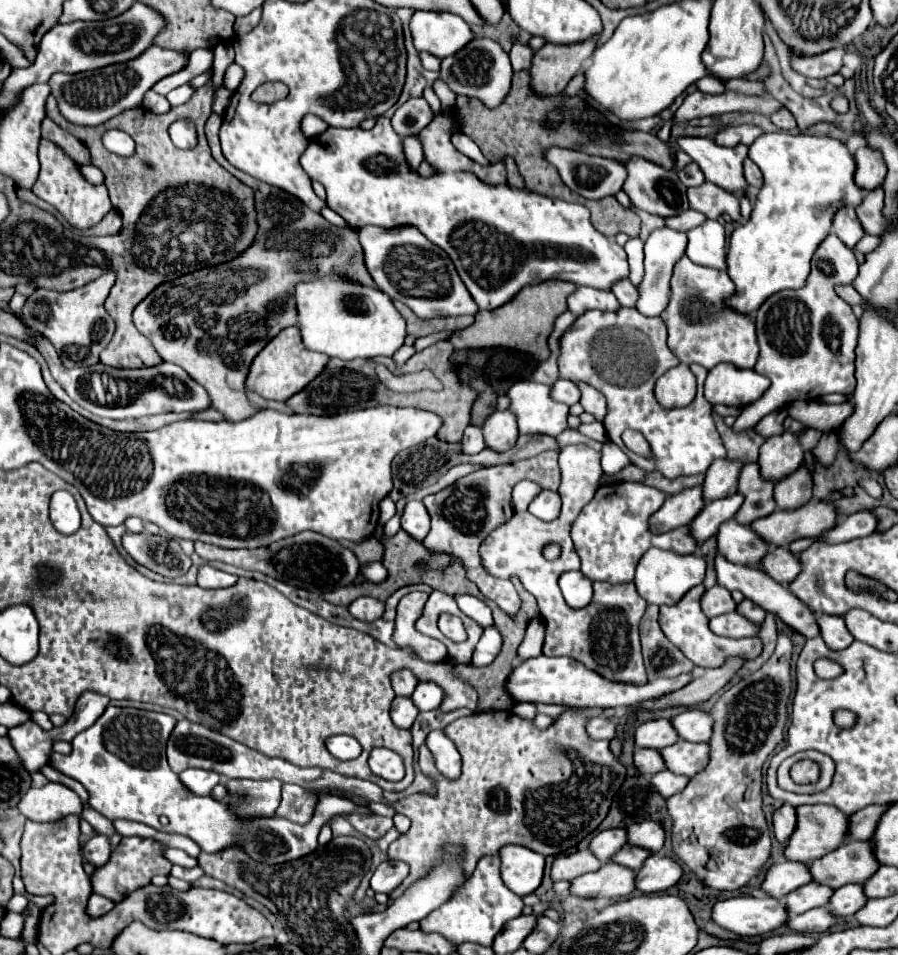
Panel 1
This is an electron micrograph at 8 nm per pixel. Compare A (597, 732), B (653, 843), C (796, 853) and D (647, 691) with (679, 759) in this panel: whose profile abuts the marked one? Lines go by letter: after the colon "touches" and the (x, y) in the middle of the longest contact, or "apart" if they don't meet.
A: apart
B: apart
C: apart
D: apart

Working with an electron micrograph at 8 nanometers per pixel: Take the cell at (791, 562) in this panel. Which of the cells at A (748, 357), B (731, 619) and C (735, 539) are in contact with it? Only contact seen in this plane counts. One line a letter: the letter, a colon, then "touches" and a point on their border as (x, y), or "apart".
A: apart
B: apart
C: touches (764, 557)

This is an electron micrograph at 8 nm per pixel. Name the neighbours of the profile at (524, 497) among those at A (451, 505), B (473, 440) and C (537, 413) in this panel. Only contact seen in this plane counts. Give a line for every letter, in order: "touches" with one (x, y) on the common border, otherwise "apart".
A: touches (519, 482)
B: apart
C: apart

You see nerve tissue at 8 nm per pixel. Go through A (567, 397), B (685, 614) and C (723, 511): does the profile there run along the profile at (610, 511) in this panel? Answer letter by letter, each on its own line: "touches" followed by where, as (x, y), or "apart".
A: apart
B: apart
C: touches (693, 535)

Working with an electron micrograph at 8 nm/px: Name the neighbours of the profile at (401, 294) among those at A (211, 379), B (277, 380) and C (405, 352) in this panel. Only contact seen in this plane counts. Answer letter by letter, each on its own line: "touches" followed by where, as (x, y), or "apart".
A: touches (365, 262)
B: apart
C: apart

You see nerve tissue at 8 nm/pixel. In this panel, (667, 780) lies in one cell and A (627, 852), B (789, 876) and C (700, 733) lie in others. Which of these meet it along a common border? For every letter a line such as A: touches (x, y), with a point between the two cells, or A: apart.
A: apart
B: apart
C: apart

